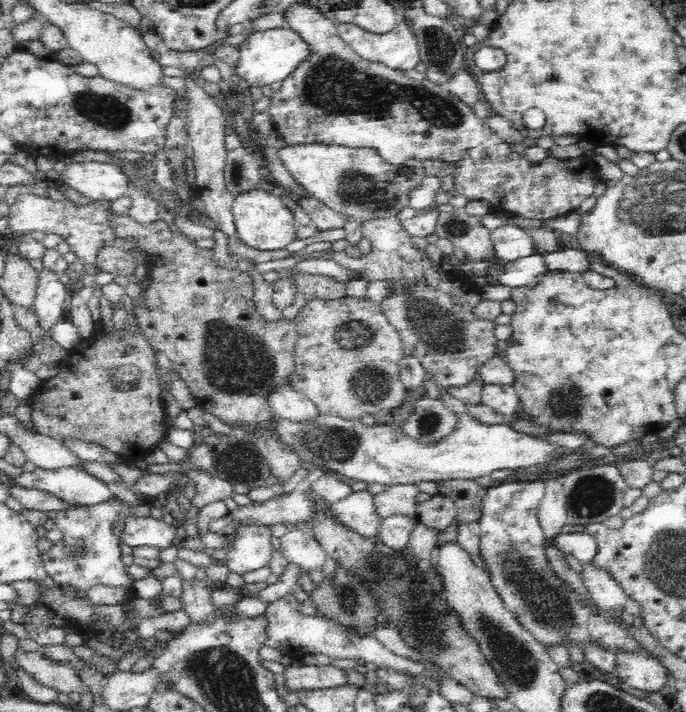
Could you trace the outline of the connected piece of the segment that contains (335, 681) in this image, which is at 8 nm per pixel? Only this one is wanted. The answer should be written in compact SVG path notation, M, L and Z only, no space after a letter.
M302 664L298 667L289 665L282 674L282 684L288 690L324 690L340 688L348 684L348 672L342 668Z

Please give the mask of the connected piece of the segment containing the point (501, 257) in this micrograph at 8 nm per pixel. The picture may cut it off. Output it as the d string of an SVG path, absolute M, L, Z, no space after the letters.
M506 224L506 226L496 226L489 232L497 255L496 259L502 264L539 252L535 246L535 240L522 227Z

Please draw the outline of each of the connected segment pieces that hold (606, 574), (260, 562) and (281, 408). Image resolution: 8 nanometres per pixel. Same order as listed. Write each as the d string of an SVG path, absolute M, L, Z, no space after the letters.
M584 563L579 577L599 607L610 615L621 615L624 612L629 596L608 569L594 563Z
M243 527L233 536L234 544L227 548L225 564L228 570L244 575L269 566L274 557L269 528L263 530Z
M292 386L276 390L271 394L269 403L281 420L288 422L302 424L302 422L312 422L324 415L316 403L294 390Z

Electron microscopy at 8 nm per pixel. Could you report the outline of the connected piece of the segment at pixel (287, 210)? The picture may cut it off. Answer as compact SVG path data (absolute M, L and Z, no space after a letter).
M252 189L235 196L232 206L234 223L244 245L257 250L283 250L296 239L292 206L281 194L269 194L262 189Z

